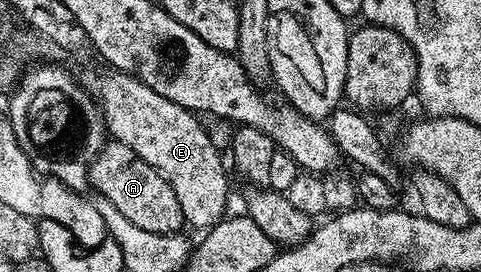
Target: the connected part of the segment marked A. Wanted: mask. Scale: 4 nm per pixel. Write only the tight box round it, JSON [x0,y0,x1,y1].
[88,141,184,235]

